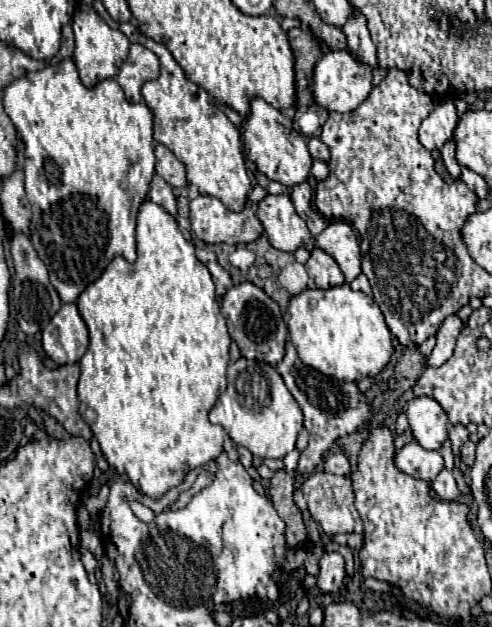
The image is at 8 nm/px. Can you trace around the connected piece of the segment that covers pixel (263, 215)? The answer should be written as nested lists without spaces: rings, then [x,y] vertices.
[[[266,195],[256,209],[264,233],[272,247],[280,251],[296,251],[312,239],[306,221],[298,217],[288,195]]]

